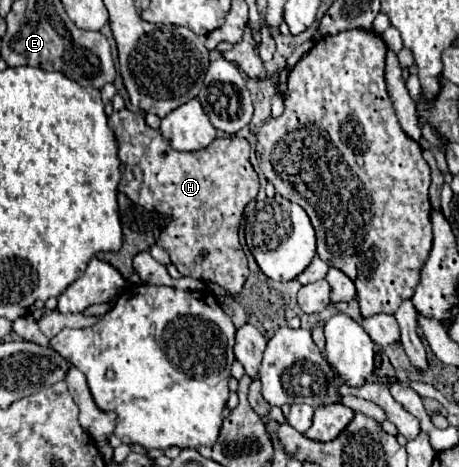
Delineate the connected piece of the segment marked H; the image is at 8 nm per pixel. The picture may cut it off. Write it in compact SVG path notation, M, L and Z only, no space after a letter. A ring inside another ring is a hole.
M128 109L112 113L108 117L108 125L118 141L118 159L122 173L118 191L126 193L134 203L146 207L148 211L158 209L158 213L170 217L170 223L160 233L160 245L168 251L176 269L186 277L216 283L228 295L238 295L248 277L248 263L238 237L240 221L244 207L258 195L258 175L250 163L250 143L244 137L228 135L216 137L208 147L204 147L204 151L180 153L168 147L162 133L148 127L142 115Z

